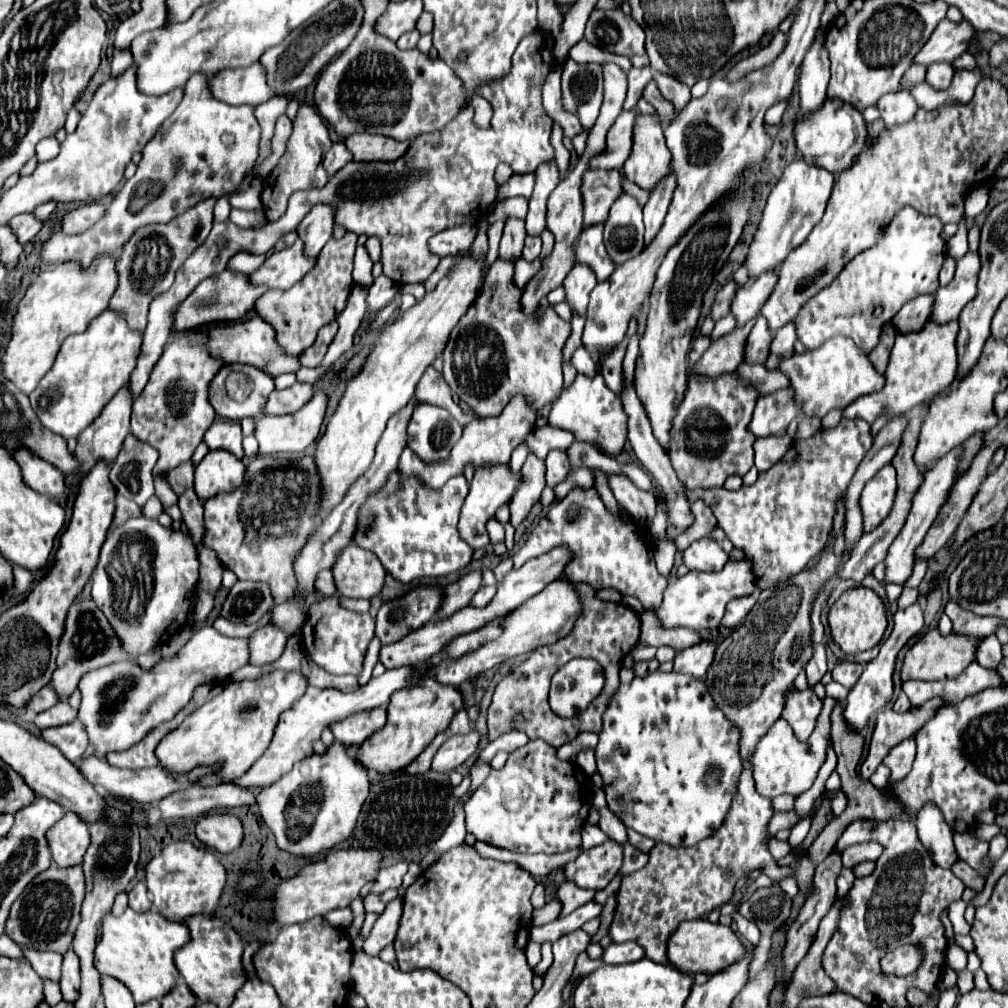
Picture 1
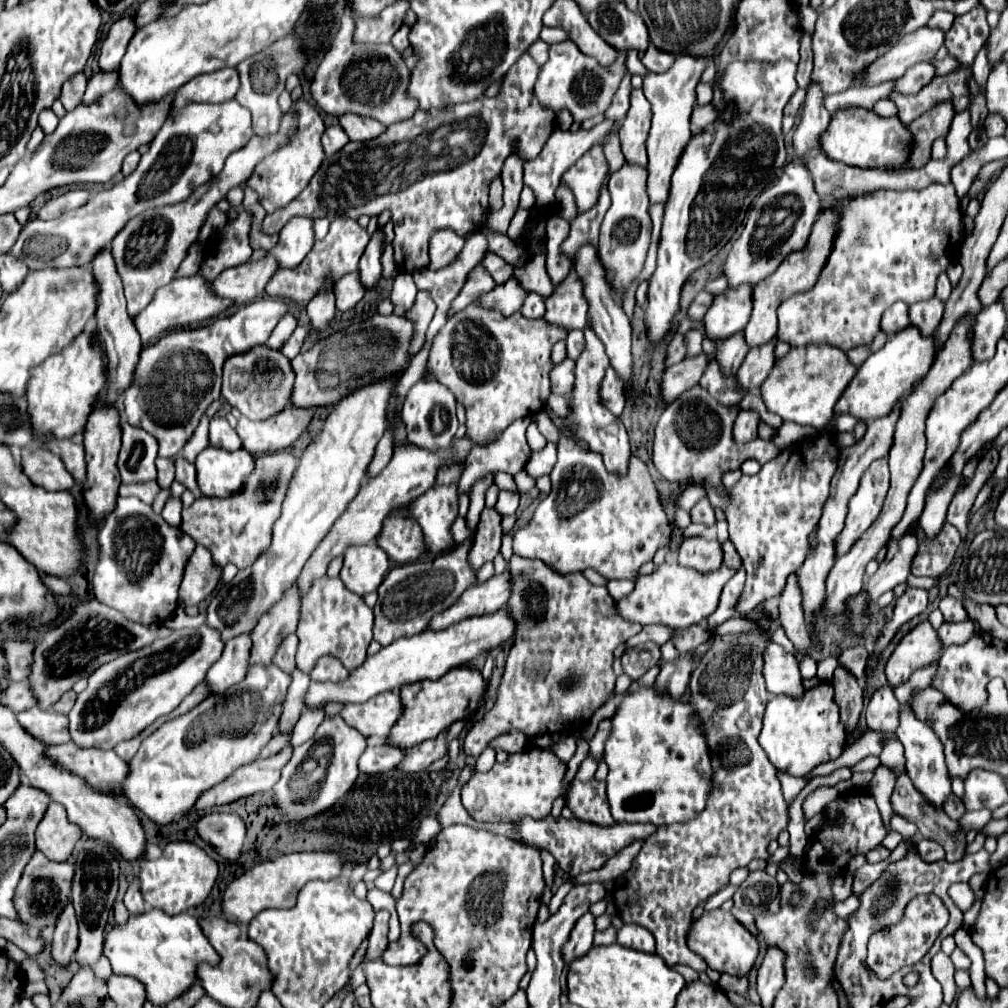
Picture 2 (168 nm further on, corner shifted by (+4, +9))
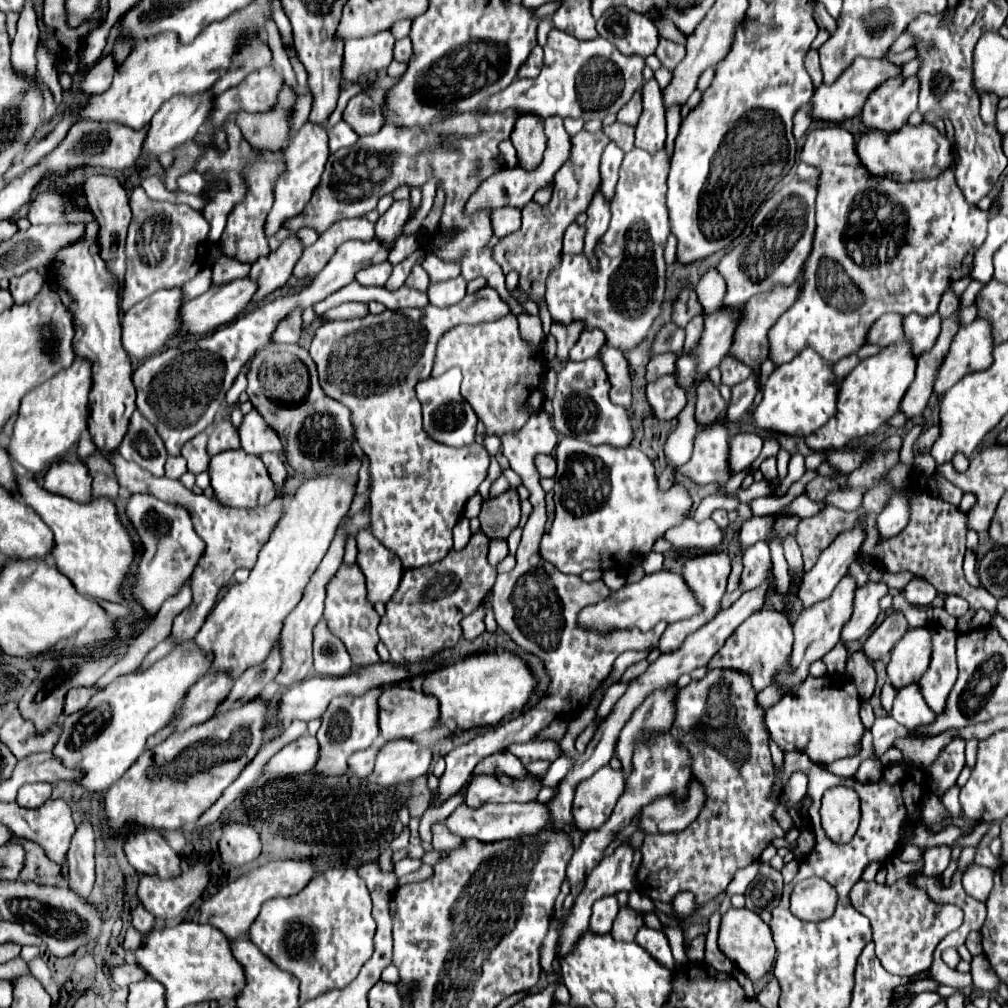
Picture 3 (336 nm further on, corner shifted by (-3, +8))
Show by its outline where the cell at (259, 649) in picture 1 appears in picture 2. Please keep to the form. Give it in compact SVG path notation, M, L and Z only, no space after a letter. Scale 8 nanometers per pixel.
M249 635L235 637L225 643L223 655L219 661L211 665L205 675L211 695L223 695L223 691L241 683L247 673L247 657L249 657Z

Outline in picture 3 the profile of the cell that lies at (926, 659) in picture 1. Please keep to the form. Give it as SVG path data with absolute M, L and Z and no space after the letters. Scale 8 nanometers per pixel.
M912 628L894 646L888 662L888 678L894 688L918 682L928 670L932 658L932 634L928 628Z

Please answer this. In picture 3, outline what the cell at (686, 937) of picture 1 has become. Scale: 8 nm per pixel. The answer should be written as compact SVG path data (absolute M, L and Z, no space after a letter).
M730 908L724 916L722 916L722 924L720 924L720 932L718 932L718 948L726 954L726 958L730 958L752 982L756 982L758 978L762 978L770 966L774 964L776 958L776 948L772 942L772 932L770 926L764 924L760 920L758 914L754 914L752 910L738 910L738 908Z

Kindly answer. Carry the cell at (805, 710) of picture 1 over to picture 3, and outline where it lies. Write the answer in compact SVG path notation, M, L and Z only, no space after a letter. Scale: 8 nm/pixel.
M762 608L760 612L752 614L746 622L742 622L732 638L724 642L724 646L714 654L714 658L708 662L708 668L736 668L752 676L752 686L754 690L762 690L772 684L772 674L788 662L788 654L792 654L792 626L786 620L784 614L772 610L772 608Z

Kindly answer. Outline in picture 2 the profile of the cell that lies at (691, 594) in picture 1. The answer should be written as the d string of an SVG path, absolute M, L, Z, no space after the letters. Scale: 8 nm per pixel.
M663 563L651 575L637 577L635 589L627 597L615 601L615 611L621 619L629 623L639 623L639 625L659 623L671 629L687 629L691 625L701 623L705 617L713 613L713 609L717 609L719 593L723 585L729 581L729 577L733 577L733 569L725 565L709 575L701 575L693 569L681 567L679 563L671 563L671 565Z

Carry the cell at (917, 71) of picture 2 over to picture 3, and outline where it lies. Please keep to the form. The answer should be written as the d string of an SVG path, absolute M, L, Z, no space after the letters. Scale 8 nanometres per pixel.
M900 76L876 88L864 104L862 122L878 130L898 130L918 104L920 78Z

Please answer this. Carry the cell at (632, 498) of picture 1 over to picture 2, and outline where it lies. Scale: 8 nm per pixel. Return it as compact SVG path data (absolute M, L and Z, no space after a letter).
M589 325L585 327L585 339L587 339L587 349L585 353L581 353L581 357L575 361L575 385L567 397L569 401L569 415L565 417L563 425L575 435L579 437L581 441L585 441L589 445L589 449L601 453L605 457L605 467L609 471L615 471L615 473L625 473L625 465L629 461L629 453L631 453L631 447L629 447L629 437L627 437L627 431L621 423L619 417L615 417L613 413L609 413L605 409L605 405L601 403L601 395L599 395L599 389L601 389L601 381L603 381L603 375L605 375L605 369L609 367L609 359L605 355L605 347L601 345L601 341L597 339L597 335L589 329Z

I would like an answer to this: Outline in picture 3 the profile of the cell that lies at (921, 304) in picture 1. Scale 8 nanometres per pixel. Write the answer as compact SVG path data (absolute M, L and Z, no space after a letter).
M884 314L880 316L872 330L868 332L868 342L880 344L880 346L890 346L894 342L900 342L904 338L904 328L902 328L904 316L900 314Z

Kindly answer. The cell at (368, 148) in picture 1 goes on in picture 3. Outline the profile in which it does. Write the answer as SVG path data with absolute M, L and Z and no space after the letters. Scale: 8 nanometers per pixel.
M356 94L346 110L344 110L344 120L352 126L352 130L358 136L364 134L376 134L384 126L384 114L378 102L368 98L366 94Z

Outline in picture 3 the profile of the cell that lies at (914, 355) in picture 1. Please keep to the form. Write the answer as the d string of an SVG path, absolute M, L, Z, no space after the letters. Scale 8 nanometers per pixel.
M902 340L888 348L882 348L876 356L866 358L840 382L838 414L820 430L816 430L816 434L808 434L808 438L804 438L804 444L810 450L840 450L850 440L874 432L898 412L904 392L914 382L914 372L916 356L912 354L912 346Z

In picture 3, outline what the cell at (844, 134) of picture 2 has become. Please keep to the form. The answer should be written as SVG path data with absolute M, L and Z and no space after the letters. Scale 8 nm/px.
M926 122L918 126L904 124L892 134L884 134L884 130L868 130L856 138L856 154L872 176L892 178L898 182L936 178L940 172L950 168L956 158L952 154L952 142Z

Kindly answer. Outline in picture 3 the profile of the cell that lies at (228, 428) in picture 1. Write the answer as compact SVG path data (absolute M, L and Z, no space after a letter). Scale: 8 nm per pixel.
M218 420L208 436L208 454L218 454L224 450L236 450L240 448L240 436L238 430L232 426L230 420Z

